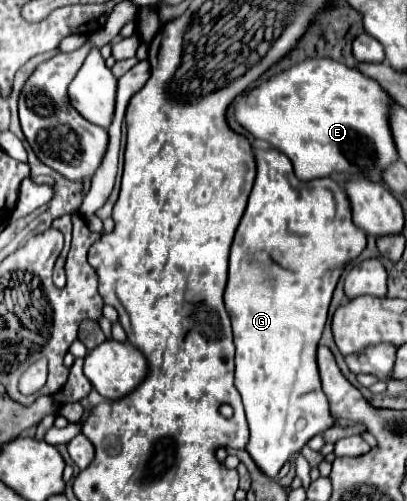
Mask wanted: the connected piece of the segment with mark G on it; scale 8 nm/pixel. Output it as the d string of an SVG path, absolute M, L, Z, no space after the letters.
M255 149L253 153L257 179L230 248L229 281L223 299L233 323L237 347L235 387L241 393L251 433L245 449L255 465L269 479L275 479L279 469L299 453L311 437L335 425L325 393L321 391L315 351L343 267L365 249L367 239L365 233L353 225L345 191L333 179L321 177L303 183L295 177L289 157L281 151Z

